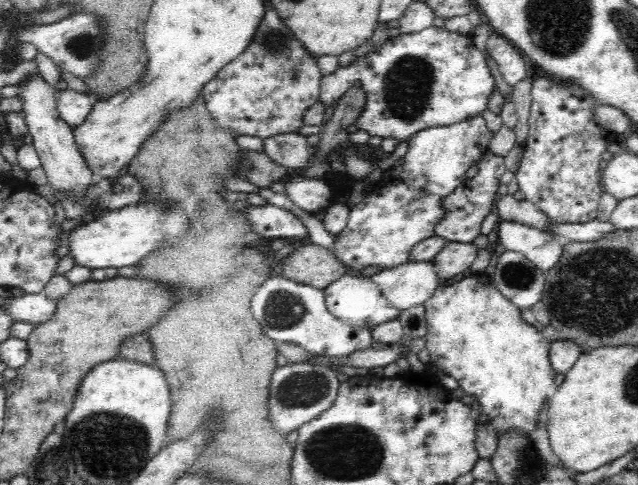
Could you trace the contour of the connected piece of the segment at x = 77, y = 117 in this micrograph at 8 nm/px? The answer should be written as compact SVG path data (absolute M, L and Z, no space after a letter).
M57 89L54 96L59 116L73 130L85 122L87 115L97 102L94 96L79 94L72 89Z

